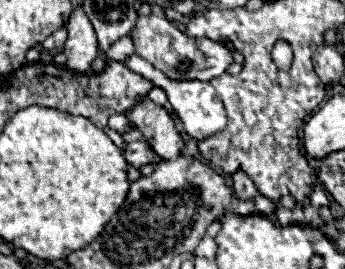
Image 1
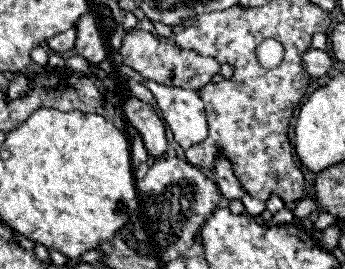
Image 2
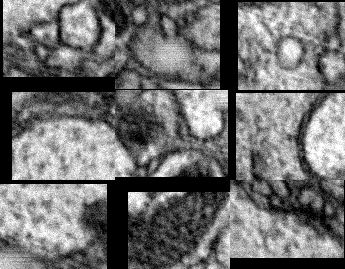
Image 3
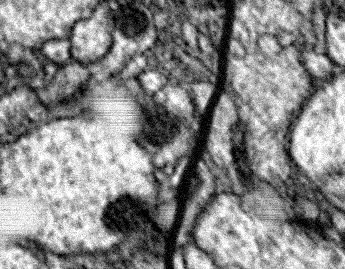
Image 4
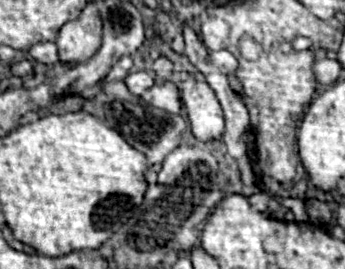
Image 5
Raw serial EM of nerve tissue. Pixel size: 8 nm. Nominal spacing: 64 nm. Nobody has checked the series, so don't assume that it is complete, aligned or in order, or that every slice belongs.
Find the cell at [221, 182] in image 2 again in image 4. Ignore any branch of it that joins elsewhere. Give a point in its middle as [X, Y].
[218, 139]

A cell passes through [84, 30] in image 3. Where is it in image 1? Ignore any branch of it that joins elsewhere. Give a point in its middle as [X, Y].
[82, 46]

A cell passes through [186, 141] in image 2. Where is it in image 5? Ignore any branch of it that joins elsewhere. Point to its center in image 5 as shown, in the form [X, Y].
[207, 119]

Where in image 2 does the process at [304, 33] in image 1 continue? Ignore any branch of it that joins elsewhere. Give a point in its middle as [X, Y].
[249, 113]

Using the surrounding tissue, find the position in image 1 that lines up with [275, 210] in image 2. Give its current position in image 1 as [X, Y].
[285, 204]

